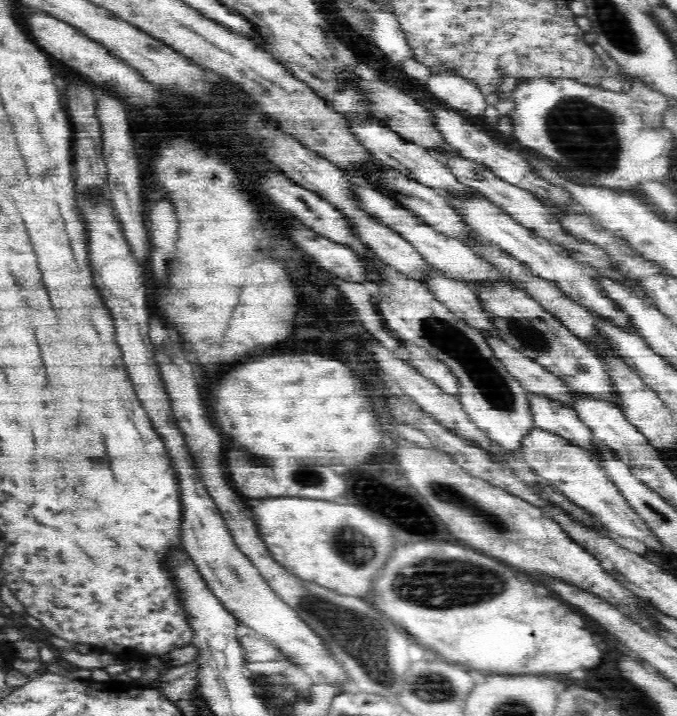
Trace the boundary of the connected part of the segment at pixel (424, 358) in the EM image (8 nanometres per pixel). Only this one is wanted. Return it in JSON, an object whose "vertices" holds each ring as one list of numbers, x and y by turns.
{"vertices":[[402,342,403,346,409,347,412,351,413,366,422,375,435,382,444,392,459,398,461,382,453,370,441,362,438,358,430,356,423,348,410,346]]}

